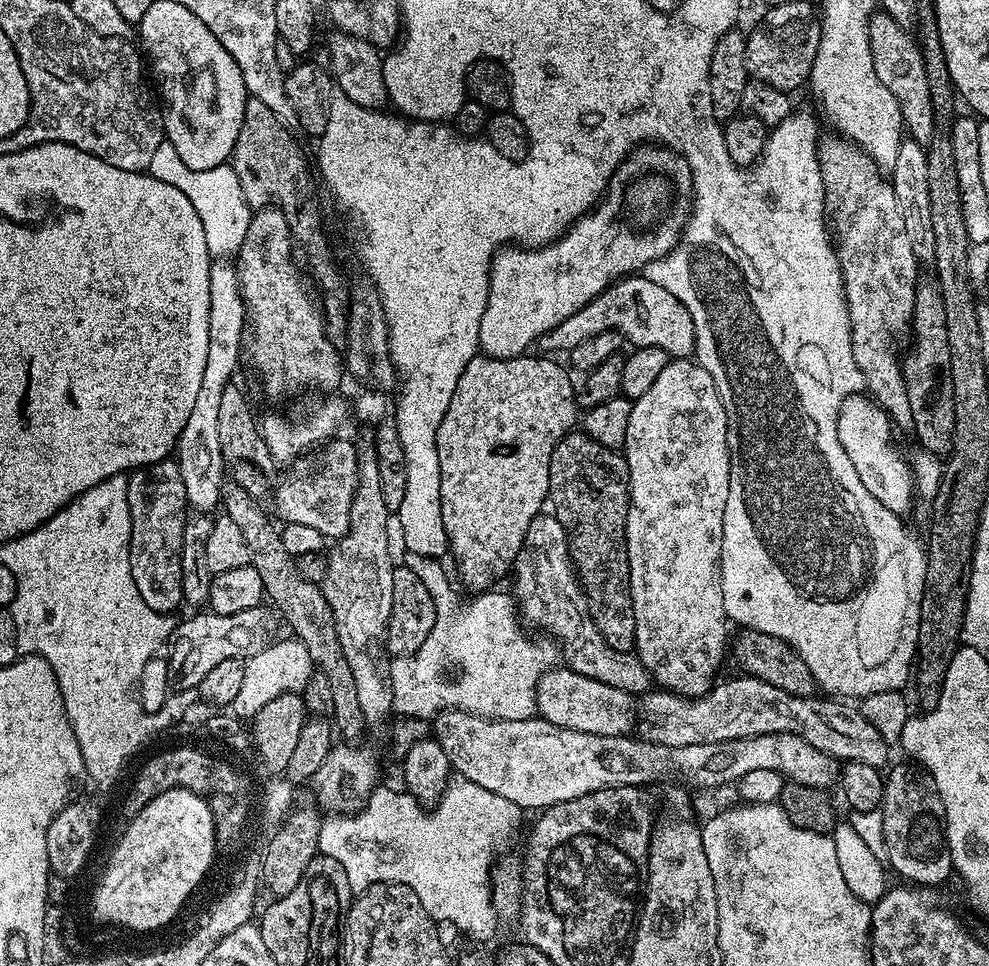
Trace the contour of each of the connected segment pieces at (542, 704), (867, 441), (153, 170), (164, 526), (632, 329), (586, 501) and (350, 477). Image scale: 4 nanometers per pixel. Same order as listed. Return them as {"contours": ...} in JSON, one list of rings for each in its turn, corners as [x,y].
{"contours":[[[[567,666],[551,668],[540,677],[536,683],[536,711],[539,719],[554,726],[599,736],[626,736],[638,723],[638,704],[633,693],[586,678]]],[[[852,393],[844,400],[836,425],[842,448],[849,455],[866,490],[892,513],[905,515],[904,512],[909,510],[916,494],[915,477],[907,459],[904,460],[898,453],[892,436],[894,426],[888,413],[867,395]]],[[[166,138],[158,150],[154,150],[146,171],[148,175],[158,178],[158,182],[175,186],[186,194],[186,198],[190,198],[190,206],[194,206],[202,222],[202,230],[206,230],[206,246],[212,257],[235,257],[242,246],[242,238],[246,238],[246,230],[250,230],[254,210],[246,202],[246,194],[242,194],[242,182],[238,182],[238,174],[234,174],[231,163],[220,164],[214,170],[190,170]]],[[[169,458],[135,469],[128,476],[128,501],[130,502],[130,574],[134,574],[134,586],[142,594],[142,602],[150,610],[165,614],[175,613],[176,607],[184,604],[182,594],[182,534],[184,521],[189,511],[186,498],[186,482],[182,482],[182,470],[175,459]]],[[[643,274],[623,277],[610,285],[601,296],[596,296],[578,314],[570,314],[566,322],[554,326],[538,341],[538,348],[544,354],[564,352],[571,354],[582,342],[603,332],[620,332],[625,341],[636,348],[657,348],[666,350],[669,358],[688,358],[693,355],[692,315],[658,282],[650,282]]],[[[573,430],[556,443],[556,449],[550,458],[548,495],[551,511],[558,518],[558,522],[562,522],[568,535],[568,553],[572,555],[572,567],[580,587],[588,596],[594,622],[600,625],[601,632],[610,642],[622,642],[625,649],[635,649],[636,623],[630,598],[630,562],[626,546],[628,463],[617,449],[607,448],[583,431]]],[[[333,438],[319,449],[320,461],[316,464],[316,472],[309,476],[296,472],[275,485],[275,515],[280,515],[284,524],[314,526],[314,530],[326,538],[339,538],[346,534],[350,526],[350,502],[354,498],[358,478],[358,458],[356,444],[340,439]]]]}

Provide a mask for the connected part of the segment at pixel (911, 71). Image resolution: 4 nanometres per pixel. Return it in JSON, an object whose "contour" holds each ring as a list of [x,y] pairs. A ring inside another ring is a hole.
{"contour":[[[883,10],[877,11],[868,21],[870,34],[870,54],[874,58],[874,72],[894,94],[894,102],[898,102],[898,110],[904,119],[907,135],[917,143],[927,146],[934,134],[934,106],[930,102],[930,86],[926,82],[926,66],[924,53],[917,41],[907,29],[900,28],[898,22]]]}

